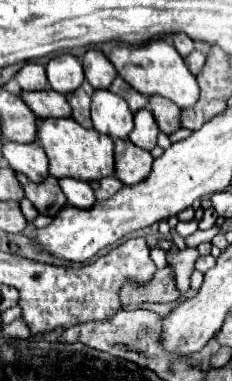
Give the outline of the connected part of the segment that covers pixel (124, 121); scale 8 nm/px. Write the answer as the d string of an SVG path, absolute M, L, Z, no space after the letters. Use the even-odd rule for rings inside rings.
M98 89L92 95L92 123L98 133L112 139L126 139L134 125L128 103L108 89Z

